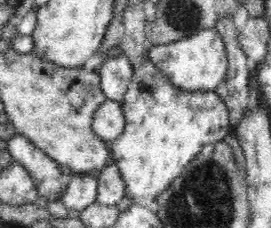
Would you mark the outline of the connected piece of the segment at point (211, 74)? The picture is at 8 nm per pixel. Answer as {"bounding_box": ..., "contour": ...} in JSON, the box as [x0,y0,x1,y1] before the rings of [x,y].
{"bounding_box":[149,28,228,92],"contour":[[[216,28],[197,31],[184,39],[164,45],[150,45],[149,60],[156,64],[168,80],[182,91],[207,92],[215,90],[226,77],[228,52],[224,40]]]}

